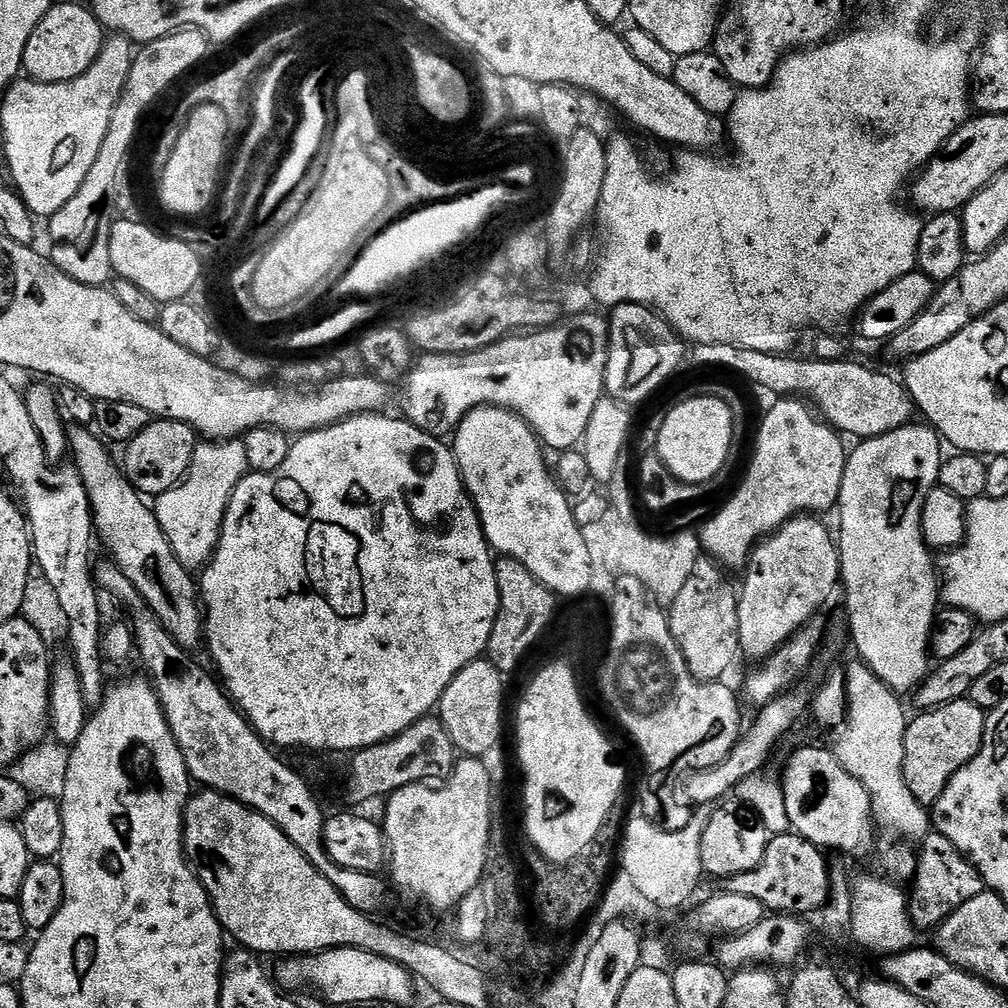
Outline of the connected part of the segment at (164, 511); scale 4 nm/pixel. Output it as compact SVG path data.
M243 439L200 442L194 450L188 475L169 492L155 497L154 511L158 522L184 568L200 570L212 559L230 498L238 482L242 482L249 472Z

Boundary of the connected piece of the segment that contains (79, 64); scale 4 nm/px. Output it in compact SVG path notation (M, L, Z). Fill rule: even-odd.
M53 3L42 22L34 26L30 42L26 42L23 71L27 79L37 80L40 84L70 82L90 70L90 66L104 49L105 39L106 30L100 25L100 19L93 14L91 7Z

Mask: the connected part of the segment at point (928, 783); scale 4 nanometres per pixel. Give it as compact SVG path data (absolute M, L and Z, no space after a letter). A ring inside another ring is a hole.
M965 698L929 712L920 712L917 717L909 723L904 739L904 777L917 802L931 806L942 798L950 778L978 754L984 741L986 712Z

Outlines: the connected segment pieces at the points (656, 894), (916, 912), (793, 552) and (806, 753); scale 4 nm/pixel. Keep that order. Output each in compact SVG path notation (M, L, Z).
M713 804L697 807L691 813L693 815L686 826L680 830L664 830L644 818L634 818L629 822L625 834L624 832L622 834L618 854L622 862L621 871L628 874L633 879L638 891L663 912L676 910L684 905L693 896L700 882L700 876L703 877L705 873L701 862L702 833L706 830L706 825L713 816L714 808Z
M935 830L929 831L928 835L919 841L916 874L910 881L910 887L912 887L912 892L910 888L907 893L908 913L912 923L920 930L923 930L923 928L929 928L929 930L939 928L942 921L950 918L950 914L954 914L954 910L958 910L958 906L970 902L970 898L978 898L978 894L985 891L984 880L978 874L976 867L961 854L958 846L954 846L954 842L950 842L950 838L946 838L941 832Z
M805 514L803 516L793 516L792 519L787 520L777 532L773 532L771 536L766 540L761 540L752 550L751 556L748 558L746 565L746 571L743 573L744 576L744 588L739 589L738 595L740 601L738 602L738 630L740 631L740 651L745 657L749 656L752 662L763 662L772 657L780 647L787 642L793 634L800 628L804 627L805 624L809 623L813 619L812 616L832 595L837 595L838 589L841 587L842 581L840 579L840 549L838 547L837 537L823 524L823 519L817 518L812 514Z
M800 748L784 768L784 798L791 831L832 854L868 856L876 848L877 825L872 818L870 794L862 782L838 762L835 751Z

